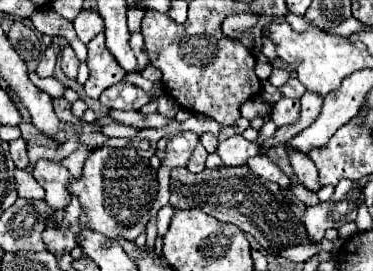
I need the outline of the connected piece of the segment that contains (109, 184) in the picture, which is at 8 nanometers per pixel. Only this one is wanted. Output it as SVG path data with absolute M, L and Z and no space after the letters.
M95 148L83 166L83 176L69 182L69 192L75 194L89 216L91 228L105 236L121 236L125 240L135 240L145 232L149 222L149 210L157 196L157 176L133 148Z

